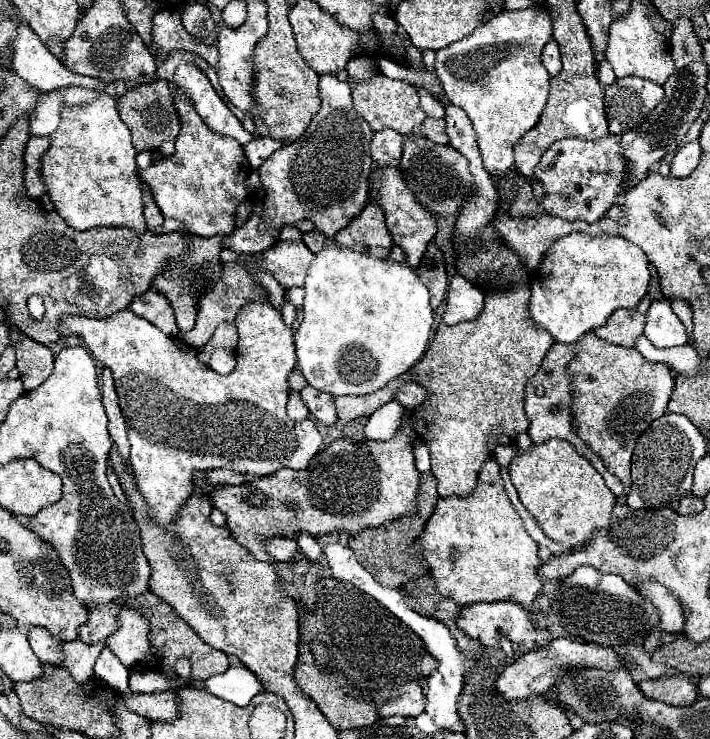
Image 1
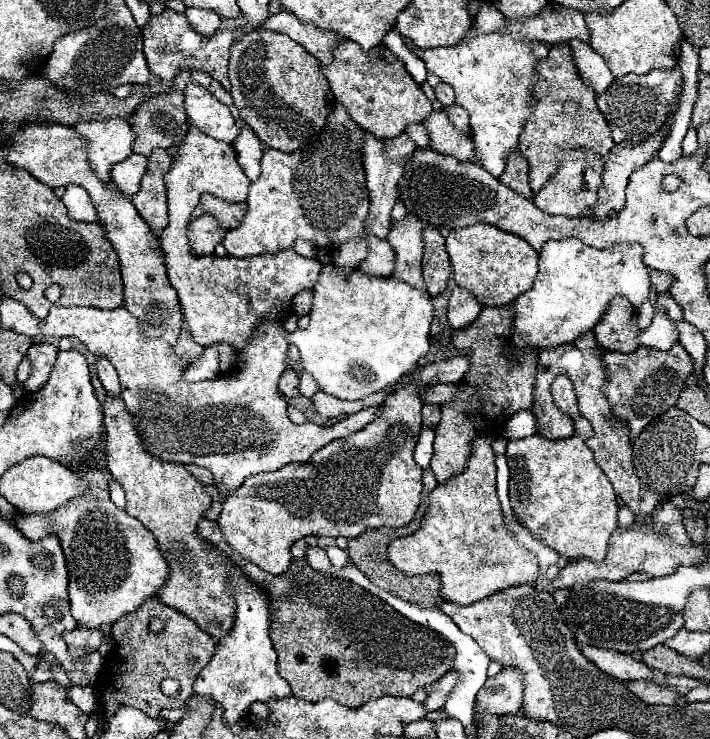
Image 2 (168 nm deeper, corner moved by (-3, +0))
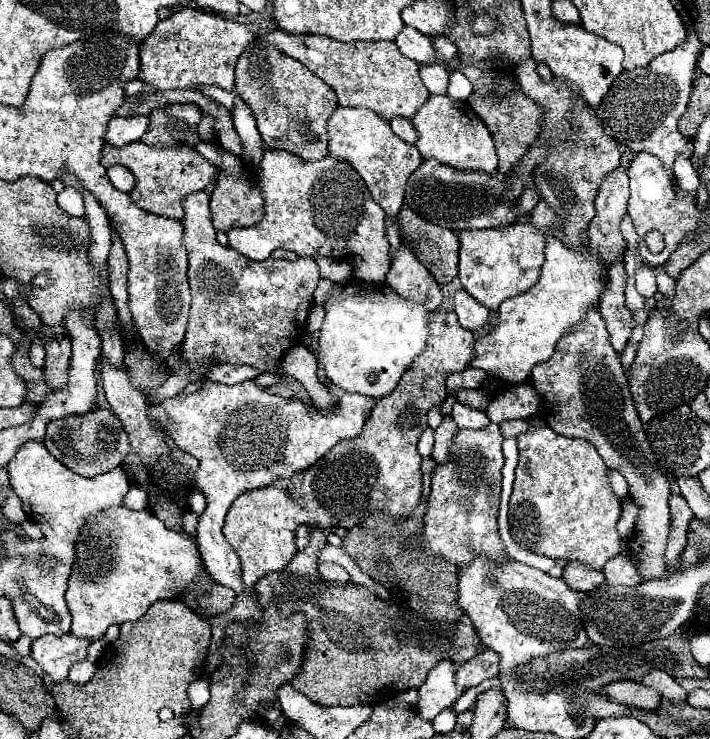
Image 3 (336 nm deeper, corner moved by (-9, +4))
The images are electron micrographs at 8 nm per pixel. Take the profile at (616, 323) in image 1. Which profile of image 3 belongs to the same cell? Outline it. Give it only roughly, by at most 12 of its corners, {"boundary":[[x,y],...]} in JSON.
{"boundary":[[622,261],[608,269],[600,295],[612,347],[622,353],[634,329],[624,305],[626,269]]}

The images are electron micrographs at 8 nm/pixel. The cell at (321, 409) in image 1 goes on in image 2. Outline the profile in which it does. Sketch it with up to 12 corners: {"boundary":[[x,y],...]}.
{"boundary":[[300,373],[300,393],[312,397],[318,385],[308,373]]}

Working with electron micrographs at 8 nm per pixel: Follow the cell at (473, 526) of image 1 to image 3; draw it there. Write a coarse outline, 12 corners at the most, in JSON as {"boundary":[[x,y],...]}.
{"boundary":[[500,427],[460,429],[420,535],[456,567],[508,561]]}

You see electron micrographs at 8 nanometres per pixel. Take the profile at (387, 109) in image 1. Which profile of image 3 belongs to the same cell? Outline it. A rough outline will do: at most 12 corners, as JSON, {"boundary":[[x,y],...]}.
{"boundary":[[264,31],[344,107],[412,119],[430,97],[394,41]]}

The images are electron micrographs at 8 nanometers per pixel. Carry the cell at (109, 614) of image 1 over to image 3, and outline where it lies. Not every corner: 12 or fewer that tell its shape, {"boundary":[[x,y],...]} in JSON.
{"boundary":[[44,635],[32,641],[32,659],[66,681],[92,641],[74,635]]}

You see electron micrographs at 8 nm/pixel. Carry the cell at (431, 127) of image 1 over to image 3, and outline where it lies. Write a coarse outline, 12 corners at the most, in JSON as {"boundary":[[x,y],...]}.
{"boundary":[[392,117],[390,127],[402,141],[418,139],[410,119]]}

